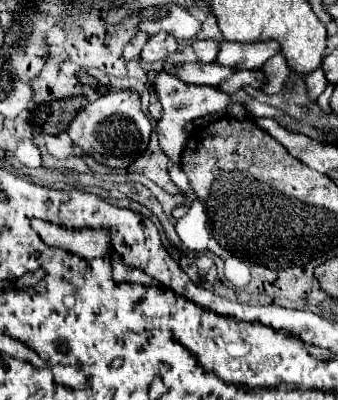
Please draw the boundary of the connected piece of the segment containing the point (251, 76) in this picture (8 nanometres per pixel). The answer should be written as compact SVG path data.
M238 70L230 78L222 80L218 84L218 88L228 92L228 94L234 94L236 90L242 90L244 86L250 85L259 90L264 84L264 74L259 70Z

